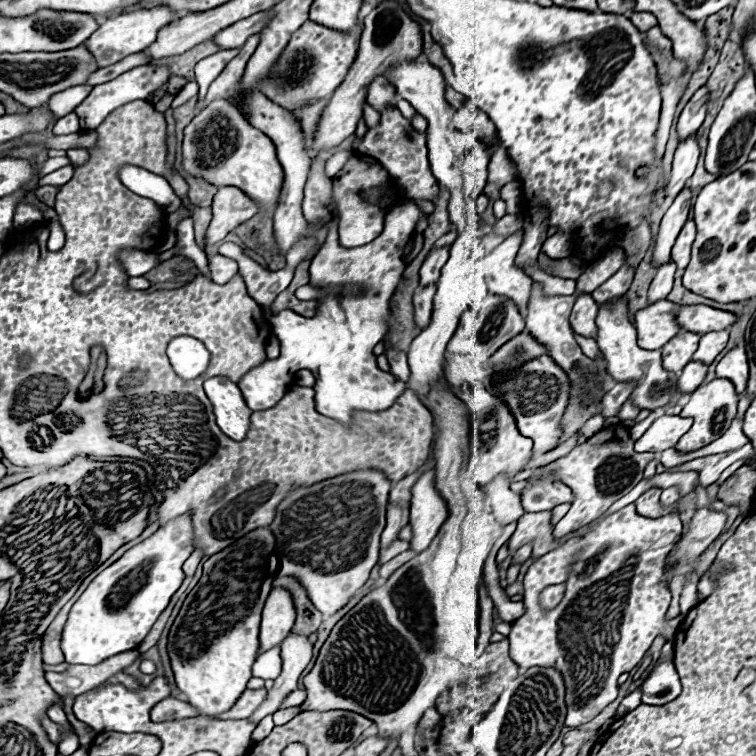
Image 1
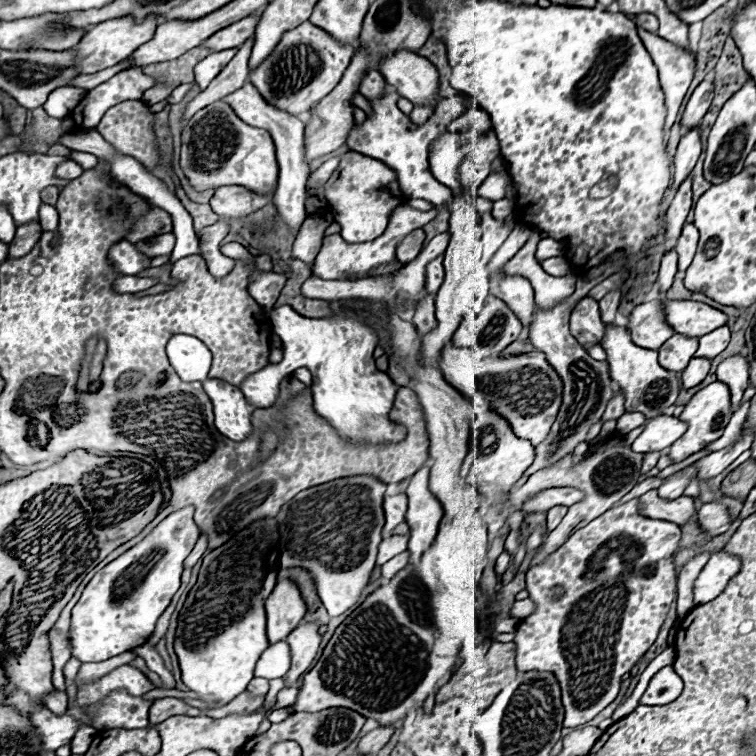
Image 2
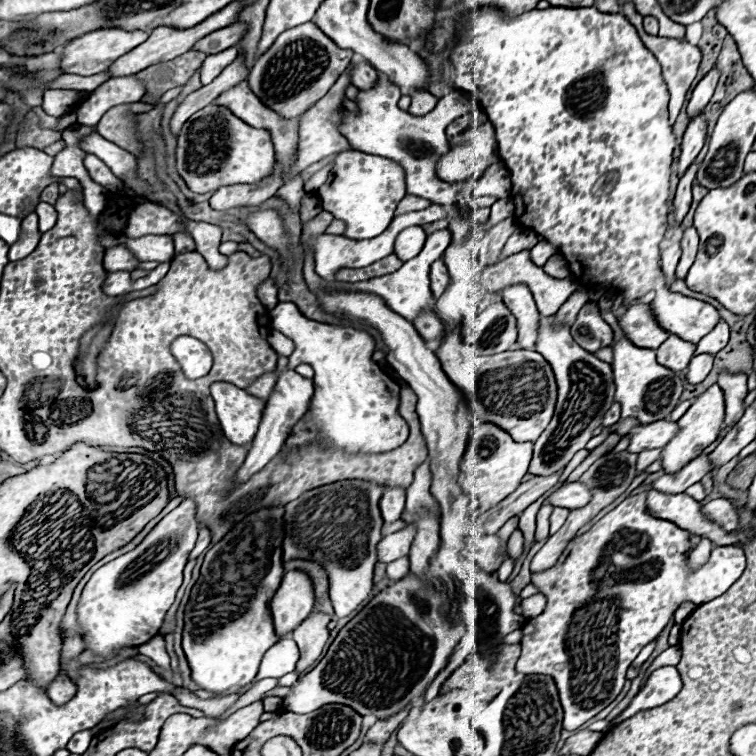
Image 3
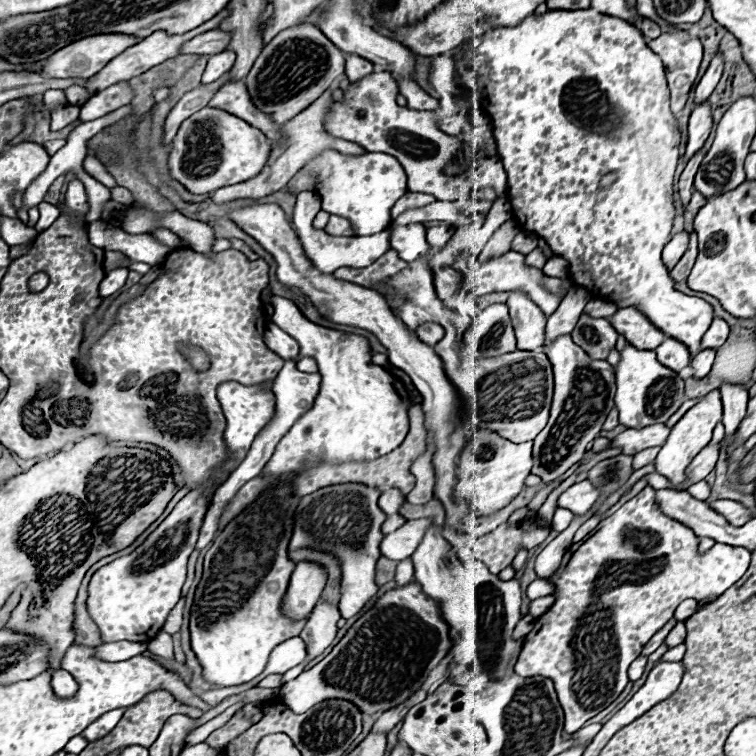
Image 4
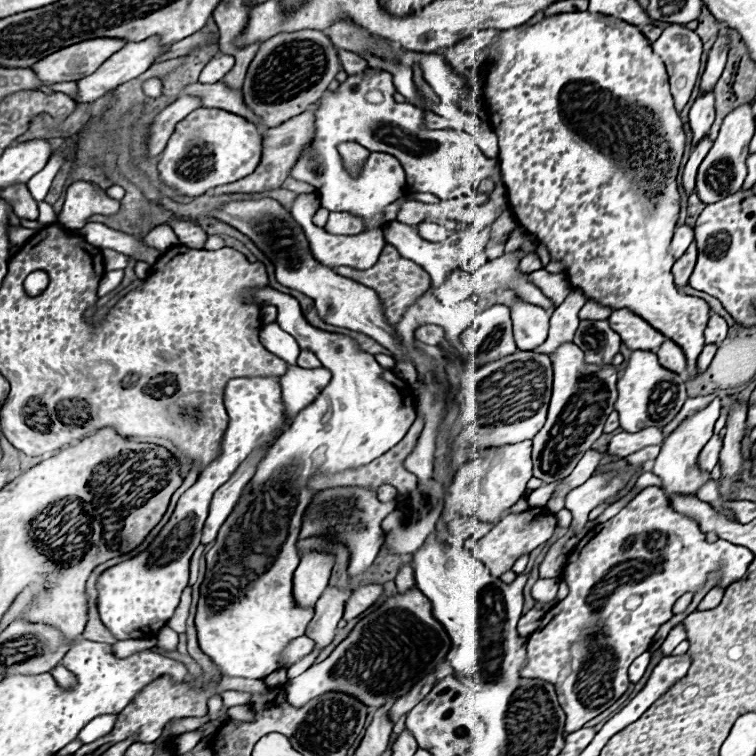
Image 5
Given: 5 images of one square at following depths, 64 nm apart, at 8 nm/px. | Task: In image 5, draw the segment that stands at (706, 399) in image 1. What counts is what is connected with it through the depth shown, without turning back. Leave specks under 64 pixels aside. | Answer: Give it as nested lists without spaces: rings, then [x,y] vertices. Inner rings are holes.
[[[714,398],[706,408],[694,412],[692,416],[688,416],[662,444],[662,450],[656,458],[654,464],[654,474],[662,478],[664,490],[666,492],[678,492],[678,494],[694,494],[704,482],[708,482],[708,474],[702,474],[696,466],[696,458],[700,454],[700,450],[704,448],[704,444],[712,438],[712,430],[714,430],[714,422],[720,416],[720,398]]]

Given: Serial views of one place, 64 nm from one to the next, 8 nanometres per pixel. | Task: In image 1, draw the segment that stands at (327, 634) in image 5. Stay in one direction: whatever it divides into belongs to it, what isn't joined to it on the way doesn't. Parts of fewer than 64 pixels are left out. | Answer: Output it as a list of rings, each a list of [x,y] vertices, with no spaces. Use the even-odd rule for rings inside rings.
[[[290,634],[282,644],[280,644],[280,658],[282,658],[282,672],[278,678],[274,678],[274,686],[268,690],[264,702],[252,712],[252,716],[248,720],[252,720],[254,724],[260,724],[262,718],[274,714],[282,700],[296,690],[298,686],[298,678],[302,674],[302,670],[308,666],[308,662],[312,660],[312,644],[308,642],[306,636],[294,636]]]

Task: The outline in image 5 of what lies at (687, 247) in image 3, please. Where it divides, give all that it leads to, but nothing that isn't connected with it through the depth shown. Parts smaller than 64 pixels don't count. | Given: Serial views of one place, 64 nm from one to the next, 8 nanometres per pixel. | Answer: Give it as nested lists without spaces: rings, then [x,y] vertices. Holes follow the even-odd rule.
[[[692,242],[688,246],[688,250],[684,252],[684,256],[678,258],[676,264],[672,266],[672,276],[674,276],[676,286],[686,286],[688,284],[688,278],[690,278],[690,274],[694,270],[694,264],[696,264],[696,254],[698,254],[696,242]]]

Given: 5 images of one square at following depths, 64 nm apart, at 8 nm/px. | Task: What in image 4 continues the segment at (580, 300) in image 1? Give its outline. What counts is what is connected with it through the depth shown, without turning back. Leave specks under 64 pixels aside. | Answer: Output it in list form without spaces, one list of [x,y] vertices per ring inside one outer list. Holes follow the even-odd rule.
[[[582,314],[576,328],[572,330],[572,340],[596,360],[604,360],[608,356],[608,352],[616,346],[616,338],[618,332],[606,318],[592,318],[588,314]]]

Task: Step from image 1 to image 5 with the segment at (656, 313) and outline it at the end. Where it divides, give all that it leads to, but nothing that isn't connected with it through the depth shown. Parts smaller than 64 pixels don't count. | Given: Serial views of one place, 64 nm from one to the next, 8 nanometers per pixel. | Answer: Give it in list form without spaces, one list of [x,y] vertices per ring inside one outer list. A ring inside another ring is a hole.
[[[628,308],[614,310],[608,322],[630,350],[654,350],[666,340],[656,328],[652,328],[644,318],[636,316]]]

